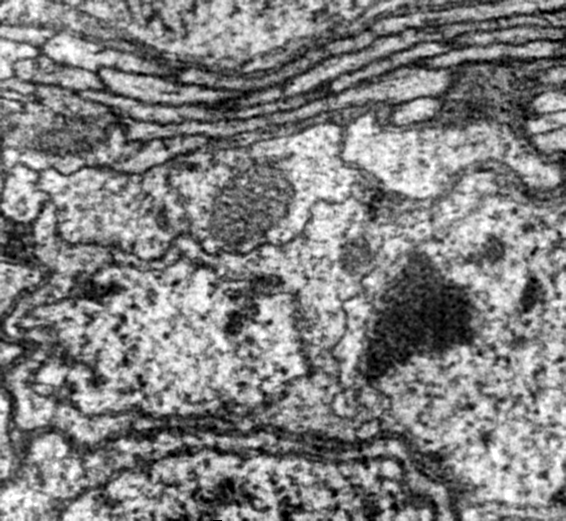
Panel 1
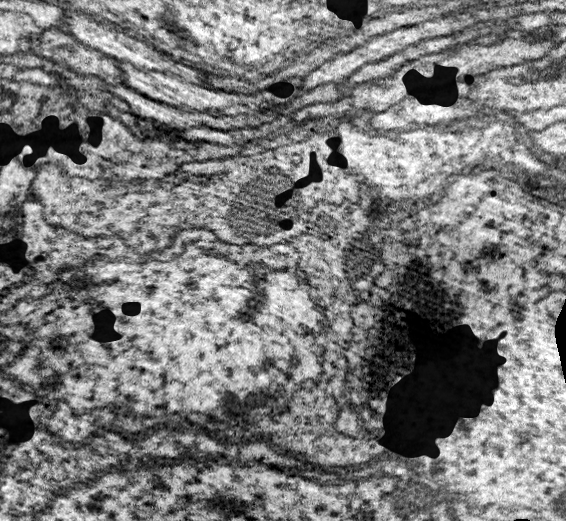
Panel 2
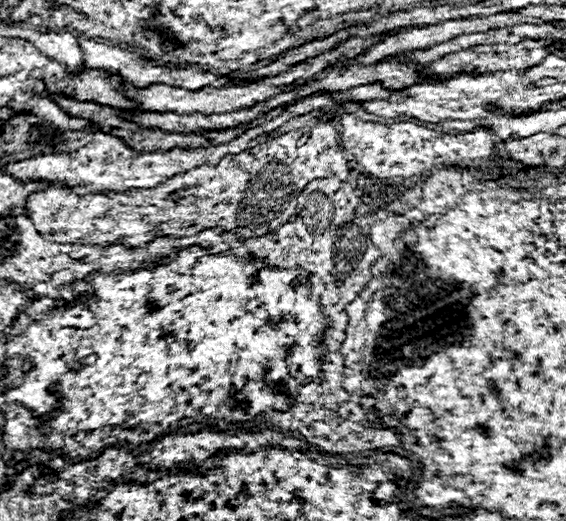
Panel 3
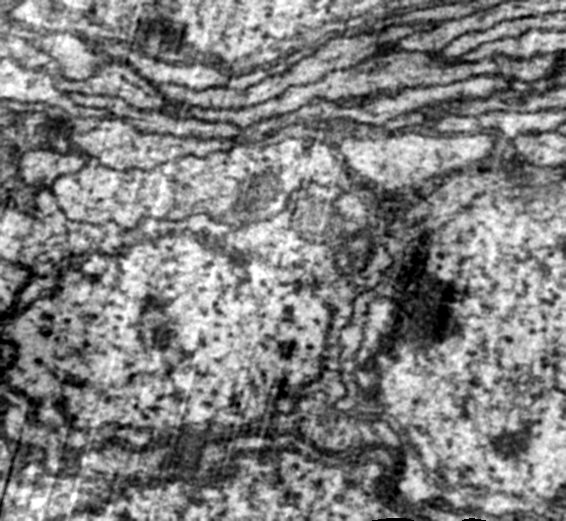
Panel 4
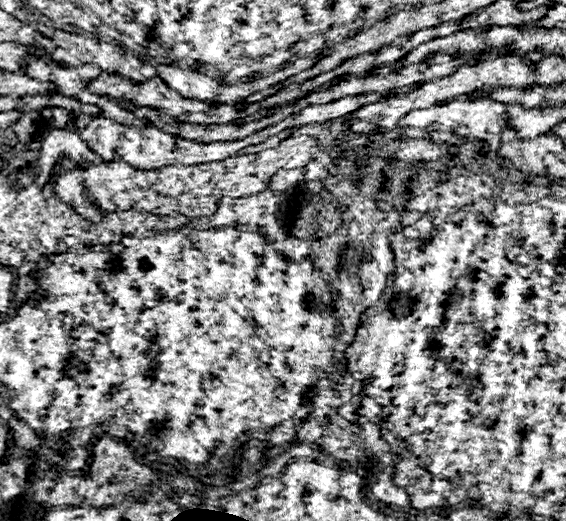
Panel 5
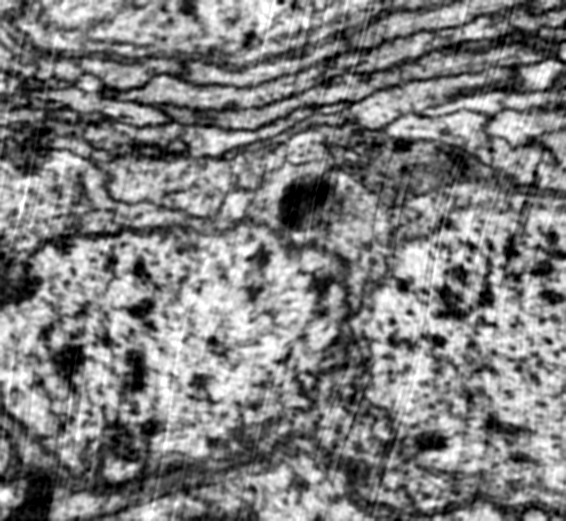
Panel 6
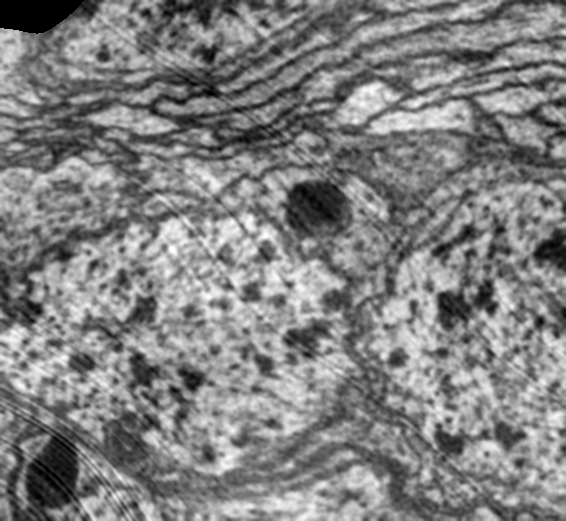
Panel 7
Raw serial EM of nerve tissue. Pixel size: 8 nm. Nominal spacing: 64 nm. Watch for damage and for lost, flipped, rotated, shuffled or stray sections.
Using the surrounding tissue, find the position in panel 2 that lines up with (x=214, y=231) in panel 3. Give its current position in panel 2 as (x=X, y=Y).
(x=213, y=225)

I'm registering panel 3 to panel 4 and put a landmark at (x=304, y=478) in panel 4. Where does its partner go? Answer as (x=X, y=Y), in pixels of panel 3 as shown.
(x=308, y=477)

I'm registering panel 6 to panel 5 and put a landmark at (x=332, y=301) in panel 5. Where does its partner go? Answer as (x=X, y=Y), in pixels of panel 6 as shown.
(x=336, y=275)

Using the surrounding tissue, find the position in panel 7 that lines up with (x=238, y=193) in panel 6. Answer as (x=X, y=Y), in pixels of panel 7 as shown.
(x=242, y=187)

